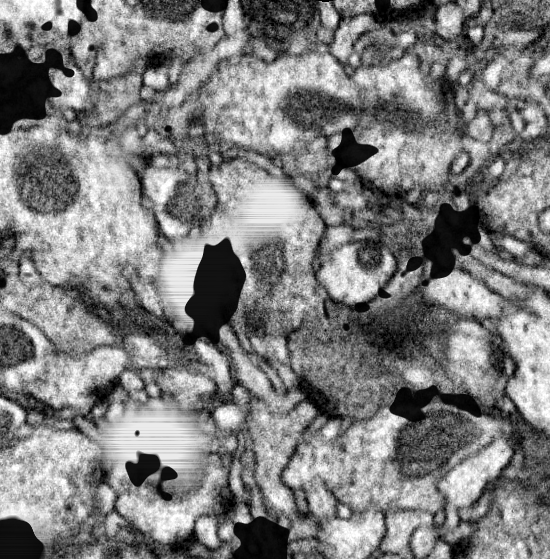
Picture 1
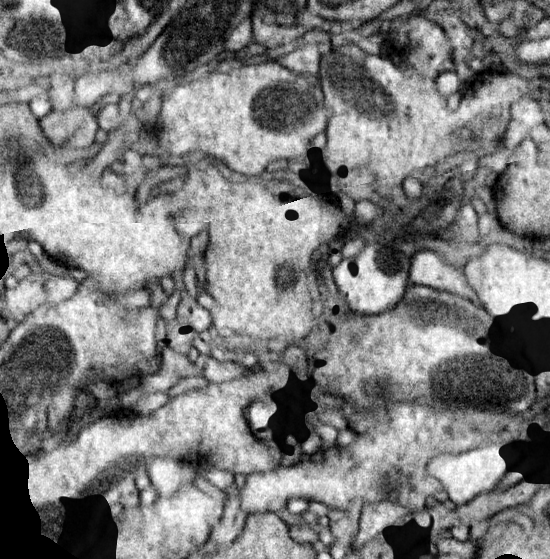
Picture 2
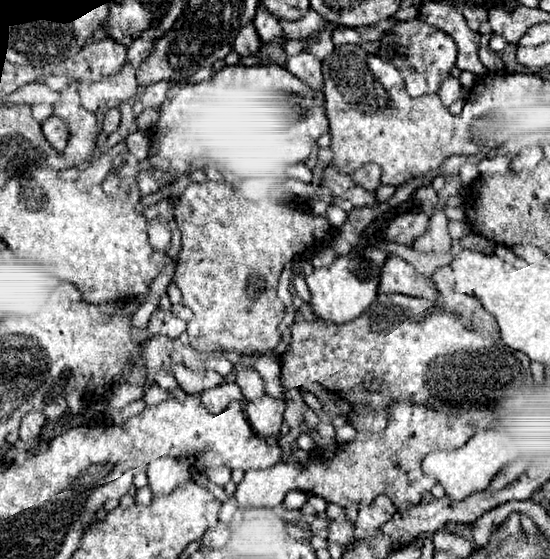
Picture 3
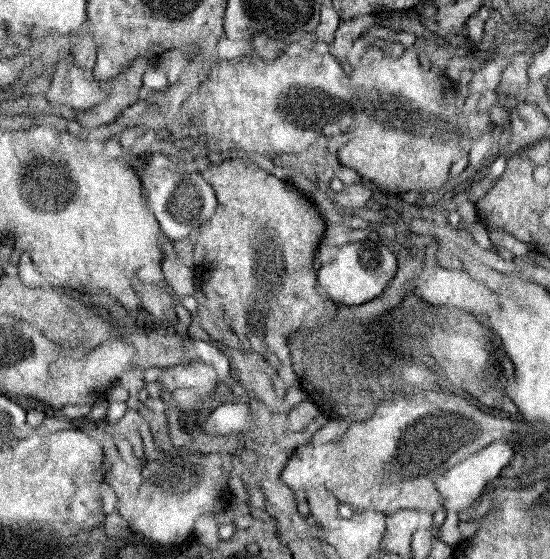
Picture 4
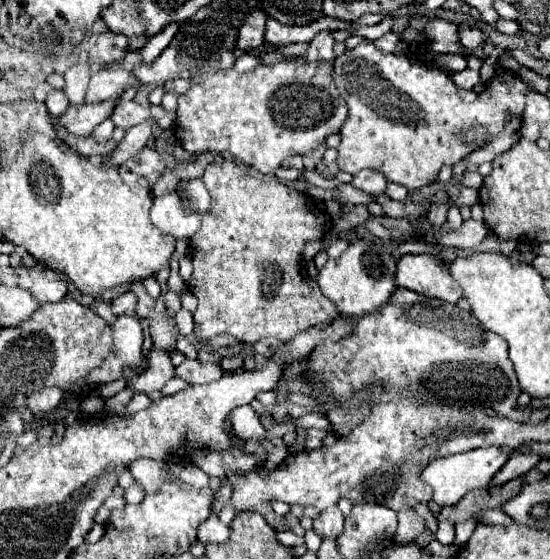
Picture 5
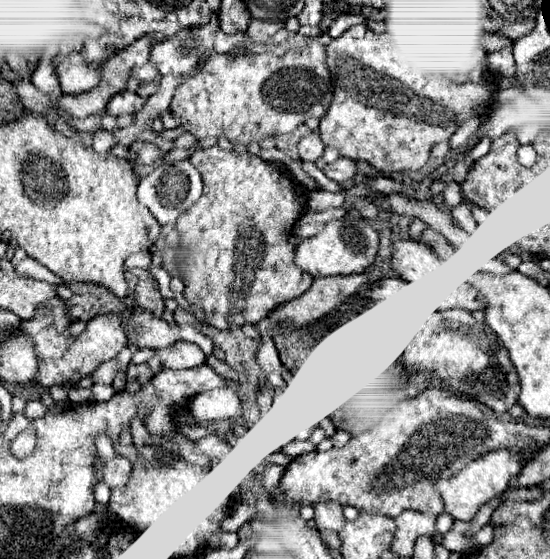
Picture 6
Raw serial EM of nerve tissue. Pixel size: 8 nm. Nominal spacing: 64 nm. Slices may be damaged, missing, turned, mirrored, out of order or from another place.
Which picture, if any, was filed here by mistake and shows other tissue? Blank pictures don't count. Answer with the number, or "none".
none

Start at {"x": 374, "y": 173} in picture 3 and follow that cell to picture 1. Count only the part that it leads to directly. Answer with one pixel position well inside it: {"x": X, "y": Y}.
{"x": 352, "y": 202}

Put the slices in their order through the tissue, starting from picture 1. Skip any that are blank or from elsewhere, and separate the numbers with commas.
1, 4, 6, 5, 2, 3

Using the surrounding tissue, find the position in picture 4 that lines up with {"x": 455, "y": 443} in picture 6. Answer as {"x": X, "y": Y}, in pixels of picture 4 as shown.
{"x": 451, "y": 438}

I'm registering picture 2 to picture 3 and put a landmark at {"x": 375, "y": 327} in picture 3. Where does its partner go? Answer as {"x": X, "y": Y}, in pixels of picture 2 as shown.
{"x": 402, "y": 319}

